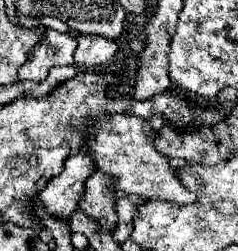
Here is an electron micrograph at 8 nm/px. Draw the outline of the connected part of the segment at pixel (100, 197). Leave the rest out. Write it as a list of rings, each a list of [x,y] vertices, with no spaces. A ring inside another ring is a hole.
[[[95,171],[85,183],[85,193],[79,203],[79,209],[89,213],[93,219],[99,219],[99,223],[103,223],[103,229],[115,229],[115,203],[117,191],[111,191],[111,187],[107,187],[107,175],[99,175],[99,171]]]

